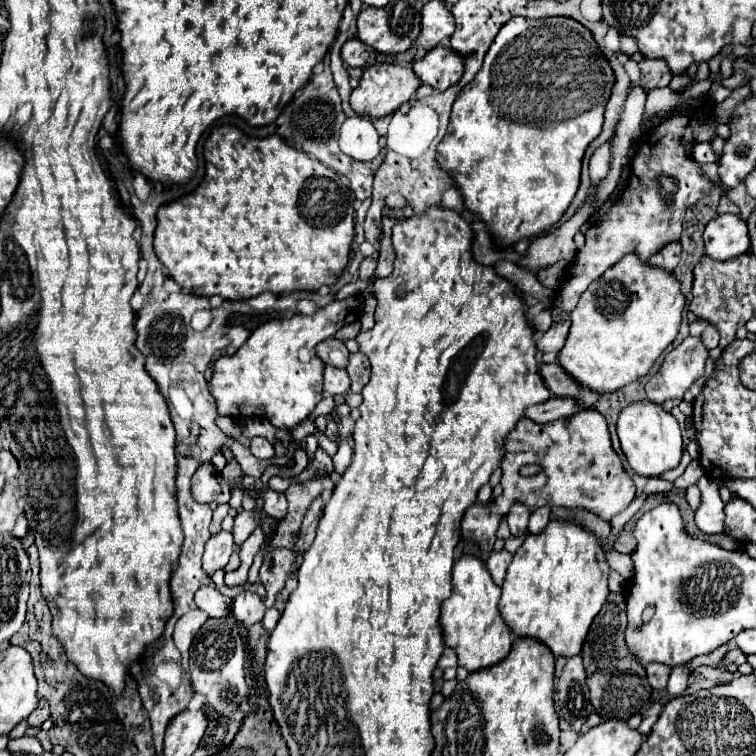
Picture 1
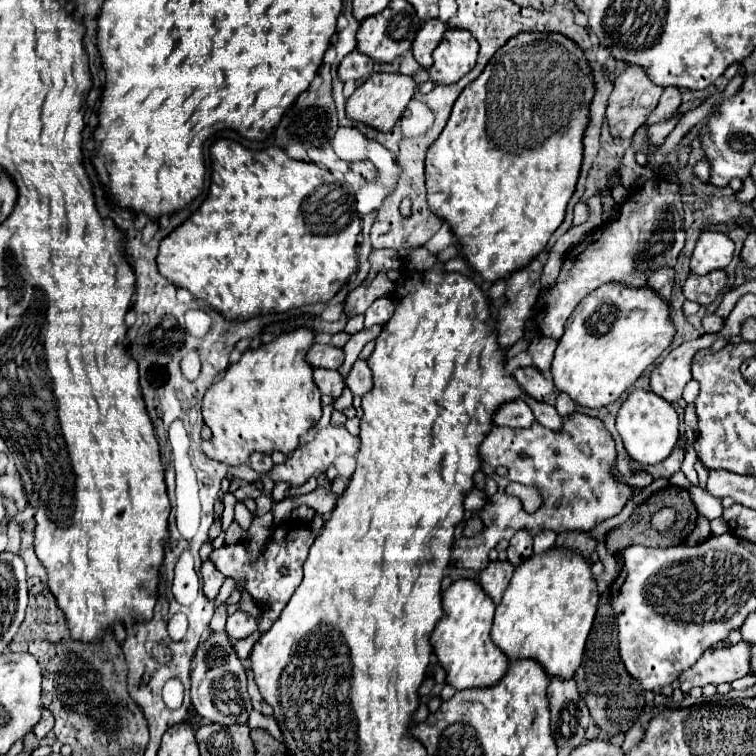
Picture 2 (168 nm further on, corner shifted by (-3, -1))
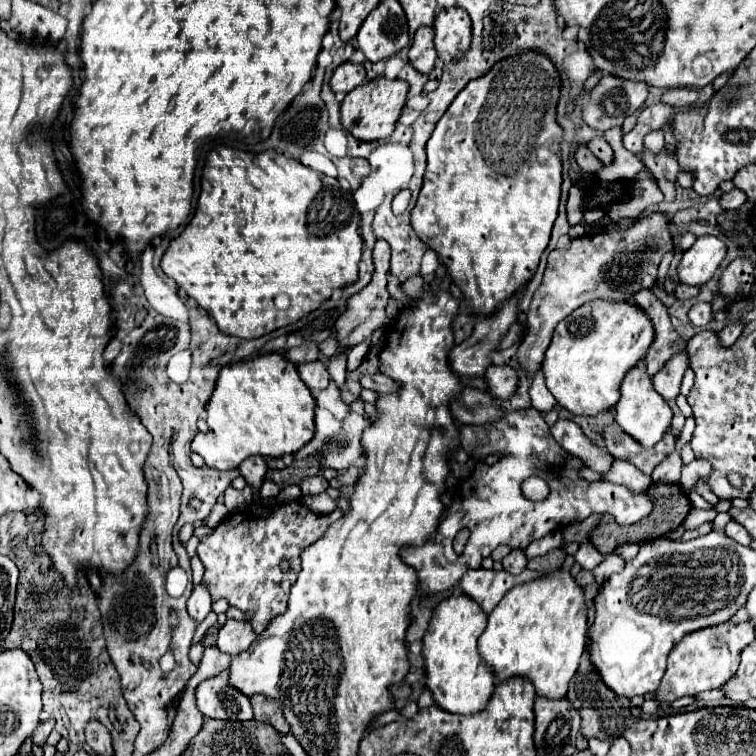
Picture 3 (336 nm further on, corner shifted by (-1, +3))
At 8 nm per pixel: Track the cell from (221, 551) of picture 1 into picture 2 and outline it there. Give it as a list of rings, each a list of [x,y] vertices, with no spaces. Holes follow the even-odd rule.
[[[205,560],[203,566],[201,566],[201,576],[203,576],[203,594],[205,594],[205,598],[215,600],[217,594],[219,594],[221,584],[225,580],[223,574],[209,560]]]

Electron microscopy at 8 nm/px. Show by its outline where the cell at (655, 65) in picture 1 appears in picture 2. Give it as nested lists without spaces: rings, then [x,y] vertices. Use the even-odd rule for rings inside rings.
[[[629,66],[623,74],[619,74],[615,78],[615,82],[613,82],[613,92],[611,92],[609,100],[607,100],[607,112],[605,112],[605,118],[609,120],[611,136],[631,140],[635,130],[645,122],[645,118],[657,106],[661,94],[663,94],[663,88],[655,86],[649,80],[649,76],[645,74],[645,70],[639,68],[639,66]]]

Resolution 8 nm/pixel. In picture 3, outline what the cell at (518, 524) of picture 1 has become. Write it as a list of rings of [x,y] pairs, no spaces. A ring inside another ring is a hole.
[[[513,548],[509,552],[509,556],[503,558],[503,568],[509,570],[511,574],[521,574],[525,570],[525,566],[527,566],[527,556],[521,548]]]

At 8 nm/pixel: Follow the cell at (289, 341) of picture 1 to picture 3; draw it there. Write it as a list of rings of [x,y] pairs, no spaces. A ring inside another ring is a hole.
[[[281,352],[229,364],[219,372],[207,404],[209,430],[193,438],[191,450],[217,470],[233,470],[255,454],[269,458],[295,454],[313,438],[315,404],[311,390],[297,374],[297,366]]]

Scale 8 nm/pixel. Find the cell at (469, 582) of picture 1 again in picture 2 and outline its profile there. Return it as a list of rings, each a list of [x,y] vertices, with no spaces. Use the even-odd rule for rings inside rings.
[[[457,580],[443,592],[443,618],[437,622],[431,634],[431,646],[447,674],[445,684],[453,686],[455,690],[489,688],[497,684],[507,672],[509,660],[489,636],[493,612],[495,604],[473,580]]]

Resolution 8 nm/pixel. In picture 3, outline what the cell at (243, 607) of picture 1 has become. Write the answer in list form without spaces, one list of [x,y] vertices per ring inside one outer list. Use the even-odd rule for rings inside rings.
[[[227,618],[225,626],[219,630],[217,646],[219,646],[219,650],[235,656],[235,654],[247,650],[255,638],[257,638],[257,634],[253,632],[253,628],[247,620],[239,622],[239,620]]]

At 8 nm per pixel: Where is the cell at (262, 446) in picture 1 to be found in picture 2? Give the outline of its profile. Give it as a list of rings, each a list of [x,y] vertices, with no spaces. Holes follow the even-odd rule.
[[[251,454],[249,458],[249,466],[255,470],[255,472],[261,472],[261,474],[267,474],[271,468],[273,468],[273,460],[269,454]]]

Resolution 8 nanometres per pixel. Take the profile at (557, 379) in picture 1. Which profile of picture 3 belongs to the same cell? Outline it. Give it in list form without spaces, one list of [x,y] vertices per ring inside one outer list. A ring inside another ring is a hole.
[[[503,364],[503,366],[489,366],[485,372],[487,384],[489,384],[489,392],[499,398],[499,400],[509,400],[511,396],[515,396],[517,392],[517,384],[519,384],[519,376],[517,372]]]

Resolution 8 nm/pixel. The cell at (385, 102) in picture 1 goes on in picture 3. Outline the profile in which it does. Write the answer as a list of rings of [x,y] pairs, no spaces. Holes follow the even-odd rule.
[[[385,76],[357,86],[341,102],[341,122],[343,122],[345,130],[349,130],[355,138],[365,140],[365,142],[389,138],[393,134],[393,128],[401,114],[401,108],[405,106],[407,92],[409,92],[409,84],[405,80],[399,80],[399,78],[389,80]]]

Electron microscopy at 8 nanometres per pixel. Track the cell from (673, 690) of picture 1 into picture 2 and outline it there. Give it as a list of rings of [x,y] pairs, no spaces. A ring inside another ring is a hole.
[[[719,642],[713,650],[705,650],[701,658],[679,674],[679,688],[672,695],[674,707],[679,706],[684,694],[689,694],[693,688],[703,688],[707,684],[723,684],[743,678],[750,671],[750,644],[739,642]],[[680,690],[683,690],[683,692]]]

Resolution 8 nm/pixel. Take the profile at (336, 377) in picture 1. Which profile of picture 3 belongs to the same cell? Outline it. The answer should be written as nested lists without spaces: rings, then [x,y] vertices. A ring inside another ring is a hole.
[[[307,362],[307,364],[299,364],[297,372],[301,376],[301,380],[311,388],[311,390],[325,390],[329,386],[329,372],[325,368],[325,364],[319,362]]]

